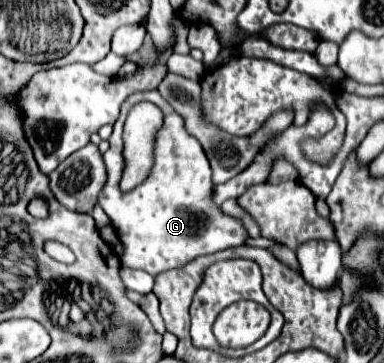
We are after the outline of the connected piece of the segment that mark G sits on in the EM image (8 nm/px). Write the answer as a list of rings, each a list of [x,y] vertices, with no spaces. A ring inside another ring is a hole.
[[[136,92],[132,94],[120,110],[120,116],[114,124],[114,132],[108,138],[110,148],[104,152],[104,164],[108,172],[106,186],[98,196],[98,204],[108,214],[116,234],[124,246],[122,250],[122,266],[144,270],[150,276],[160,272],[180,268],[192,262],[198,256],[214,254],[232,246],[242,246],[248,238],[244,224],[238,218],[232,218],[222,212],[222,208],[214,206],[210,194],[214,192],[212,184],[212,170],[208,158],[200,146],[200,142],[190,136],[184,128],[182,116],[174,112],[174,108],[156,92]],[[150,100],[164,112],[164,126],[156,134],[156,148],[154,148],[154,168],[144,184],[134,188],[132,192],[122,192],[118,188],[124,158],[122,158],[122,126],[126,114],[136,102]]]

